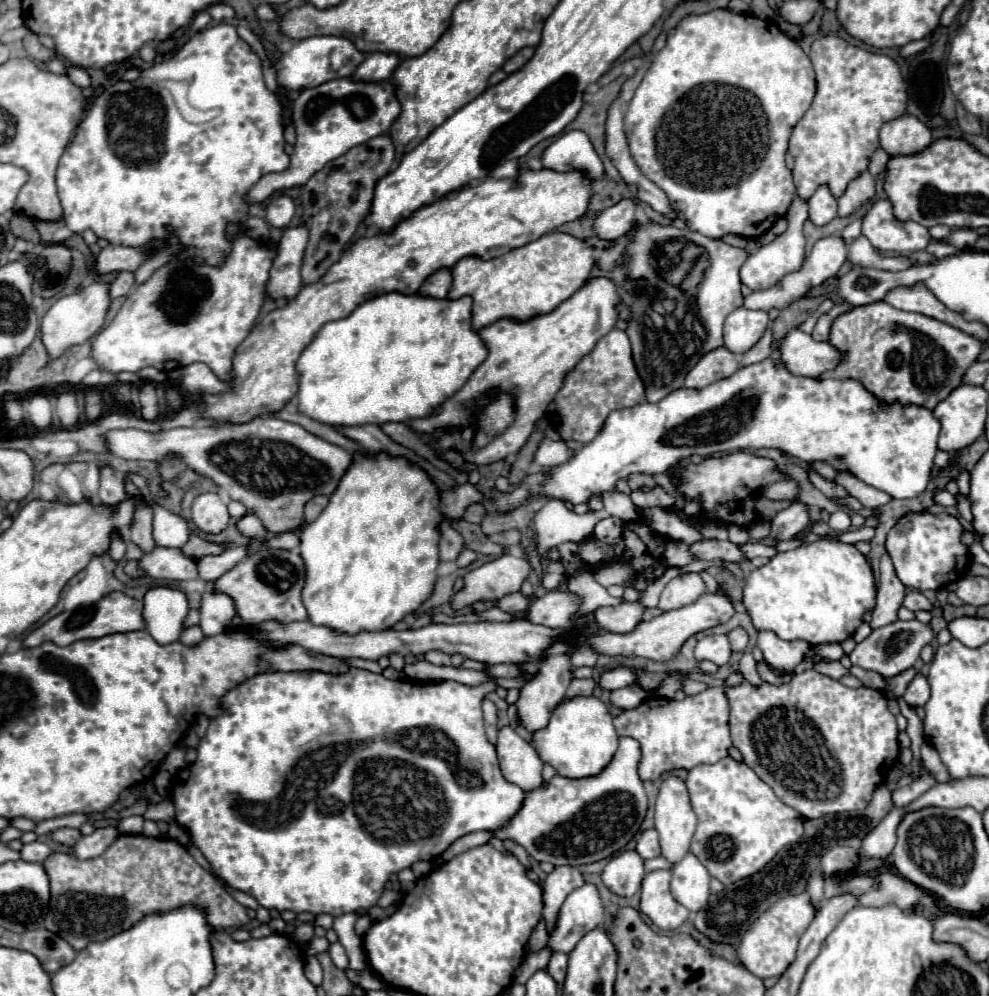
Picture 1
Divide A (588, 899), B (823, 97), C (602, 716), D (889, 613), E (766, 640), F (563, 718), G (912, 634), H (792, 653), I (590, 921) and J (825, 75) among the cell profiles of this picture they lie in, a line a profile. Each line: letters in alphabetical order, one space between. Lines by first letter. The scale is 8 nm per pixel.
A I
B J
C F
D
E H
G

